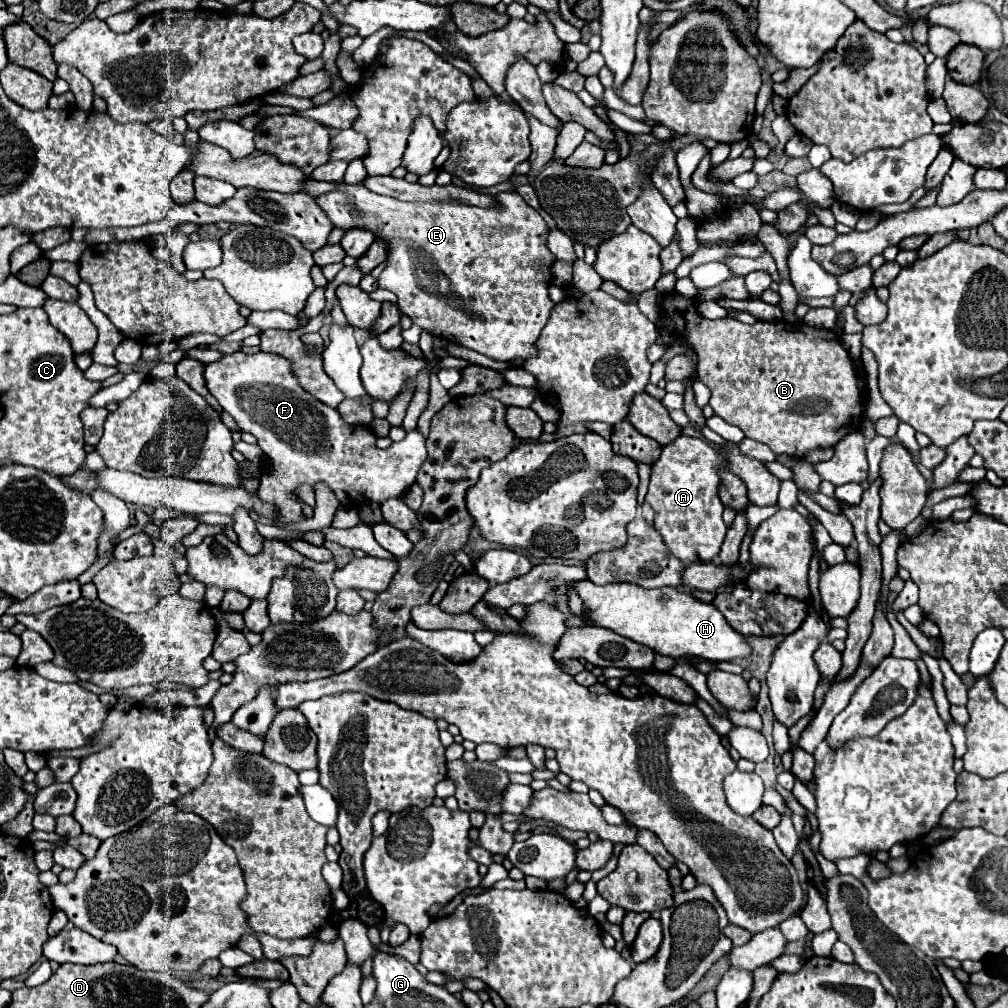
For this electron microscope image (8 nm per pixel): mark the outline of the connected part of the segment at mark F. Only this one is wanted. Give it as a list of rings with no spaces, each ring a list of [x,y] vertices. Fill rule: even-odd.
[[[234,352],[222,356],[216,362],[206,364],[204,368],[204,380],[208,392],[236,420],[242,432],[250,432],[252,436],[256,436],[258,446],[264,452],[258,496],[260,500],[274,506],[272,520],[278,524],[298,524],[304,520],[304,512],[302,512],[304,502],[296,494],[296,488],[302,484],[310,484],[312,488],[316,488],[316,484],[320,482],[326,484],[336,494],[342,506],[348,500],[352,502],[352,496],[354,498],[360,496],[376,504],[384,504],[384,500],[390,498],[402,498],[404,492],[416,482],[416,474],[426,460],[426,438],[418,430],[412,430],[406,434],[404,440],[394,442],[390,448],[386,450],[378,448],[376,446],[378,436],[370,430],[370,426],[344,422],[336,408],[328,408],[324,406],[324,402],[304,392],[296,376],[292,376],[290,368],[292,366],[288,364],[288,360],[272,352],[258,352],[258,354]]]

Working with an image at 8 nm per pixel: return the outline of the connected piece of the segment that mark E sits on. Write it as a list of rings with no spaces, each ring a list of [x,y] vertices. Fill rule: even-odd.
[[[500,192],[496,194],[496,202],[498,206],[492,208],[472,208],[472,204],[452,204],[450,200],[444,202],[402,202],[402,200],[394,200],[394,248],[388,248],[388,256],[386,256],[386,268],[378,278],[378,288],[386,288],[390,292],[394,292],[398,296],[398,308],[410,316],[410,320],[418,326],[422,326],[424,330],[428,330],[430,334],[444,338],[448,342],[466,346],[470,350],[476,350],[488,358],[500,360],[500,362],[508,362],[514,358],[522,358],[526,360],[528,356],[532,356],[534,352],[534,342],[538,340],[550,310],[554,306],[554,302],[548,296],[548,286],[552,280],[552,264],[556,262],[556,256],[550,254],[548,246],[546,246],[546,238],[548,238],[548,226],[544,222],[544,218],[540,216],[538,210],[534,210],[532,206],[528,206],[522,196],[518,192]],[[440,278],[448,280],[448,290],[450,294],[442,294],[440,292]]]

